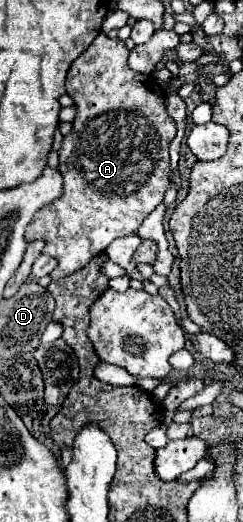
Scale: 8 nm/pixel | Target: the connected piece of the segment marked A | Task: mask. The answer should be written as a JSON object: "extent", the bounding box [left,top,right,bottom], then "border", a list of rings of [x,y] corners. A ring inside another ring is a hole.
{"extent":[24,32,176,280],"border":[[[100,32],[68,70],[66,94],[74,100],[76,118],[58,152],[64,192],[54,202],[42,206],[24,232],[26,242],[44,240],[46,246],[42,252],[58,260],[58,266],[50,272],[52,280],[60,280],[84,268],[96,254],[104,252],[112,240],[134,234],[142,220],[164,200],[164,192],[170,184],[168,144],[176,136],[176,122],[166,114],[164,92],[156,78],[134,72],[128,66],[128,54],[130,50],[120,38],[108,38]]]}

